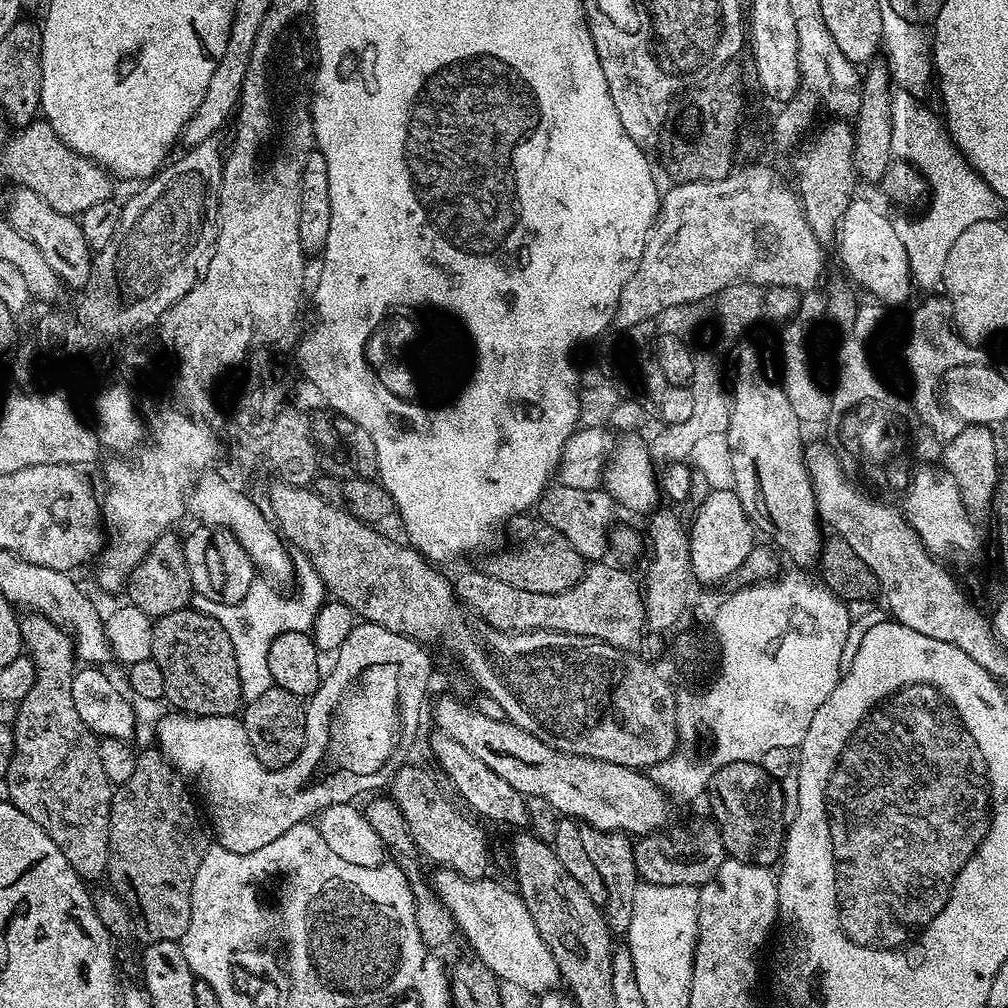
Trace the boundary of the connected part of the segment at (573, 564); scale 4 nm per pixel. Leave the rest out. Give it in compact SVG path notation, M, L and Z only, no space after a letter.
M532 514L513 516L506 525L506 532L512 535L514 543L520 544L520 549L510 553L509 556L500 556L497 560L488 560L482 564L483 571L488 575L498 578L510 586L518 586L518 590L530 590L534 594L562 594L584 577L586 571L584 556L578 554L578 550L574 550L574 546L570 546L570 542L566 542L566 538L562 538L562 534L558 534L558 530L554 530L554 526L546 526L544 520Z

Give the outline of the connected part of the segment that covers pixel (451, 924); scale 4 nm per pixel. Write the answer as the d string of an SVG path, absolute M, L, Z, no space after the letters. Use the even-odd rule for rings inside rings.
M377 795L375 798L377 800L372 800L368 805L363 805L362 811L364 817L368 819L370 822L370 826L374 826L374 830L378 834L378 838L382 838L382 842L384 843L385 849L389 853L392 852L395 857L394 863L402 869L402 871L406 874L406 878L412 884L412 897L414 898L414 902L416 903L416 921L418 922L418 930L422 934L422 938L424 939L425 944L429 946L435 946L435 944L444 944L448 939L451 938L452 935L457 935L458 929L456 927L456 919L452 917L450 914L450 910L446 907L442 901L440 901L439 896L437 896L436 891L433 890L431 883L427 879L425 879L424 872L420 869L420 864L422 865L421 857L418 855L416 851L416 844L412 841L412 835L410 834L410 830L408 829L408 823L406 822L406 818L402 818L402 810L398 810L398 806L396 803L391 800L387 795L380 796Z

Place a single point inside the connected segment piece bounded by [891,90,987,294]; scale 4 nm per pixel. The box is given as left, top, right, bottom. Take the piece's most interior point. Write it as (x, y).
(920, 138)

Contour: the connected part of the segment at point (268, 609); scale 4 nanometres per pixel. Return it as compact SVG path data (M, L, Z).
M303 559L301 564L295 567L295 575L298 592L294 600L282 596L272 588L274 586L269 581L258 578L252 583L243 600L233 606L225 607L224 612L236 619L236 623L231 623L230 626L234 633L231 640L245 701L262 698L266 690L274 687L269 662L269 650L274 640L279 634L288 631L309 631L316 619L316 610L325 603L327 588L309 560Z

